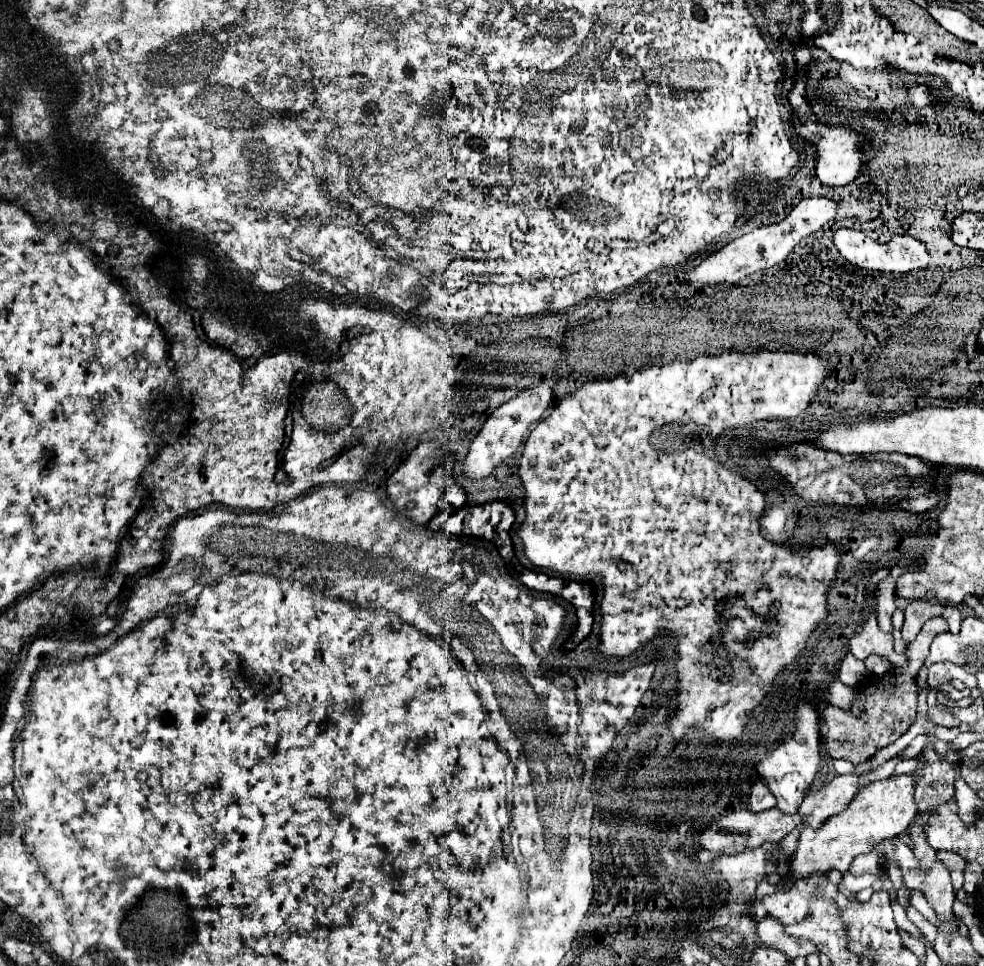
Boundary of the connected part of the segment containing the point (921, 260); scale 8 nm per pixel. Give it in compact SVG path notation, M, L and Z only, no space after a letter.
M838 229L834 233L834 245L842 253L846 261L850 261L858 269L874 269L874 271L898 271L908 273L914 269L926 269L930 263L930 253L924 245L912 245L912 237L906 233L898 233L892 237L892 249L888 251L888 245L878 245L870 237L866 237L862 231L856 229Z

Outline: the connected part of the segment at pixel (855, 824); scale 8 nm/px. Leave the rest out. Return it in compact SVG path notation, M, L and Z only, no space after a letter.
M912 773L888 777L884 781L874 781L858 793L858 797L848 805L846 811L832 815L816 831L806 825L802 827L798 847L784 863L786 875L780 881L792 879L792 883L796 883L798 879L806 879L814 873L826 873L830 869L838 869L844 873L852 863L852 859L860 853L868 853L874 843L904 833L910 827L914 815L916 815L916 803L914 803Z

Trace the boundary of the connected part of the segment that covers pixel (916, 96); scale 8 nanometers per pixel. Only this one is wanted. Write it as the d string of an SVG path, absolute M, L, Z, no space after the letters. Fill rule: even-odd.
M926 87L910 89L910 97L912 97L912 101L914 101L914 107L924 107L924 105L930 105L930 103L932 103L930 95L926 93Z

